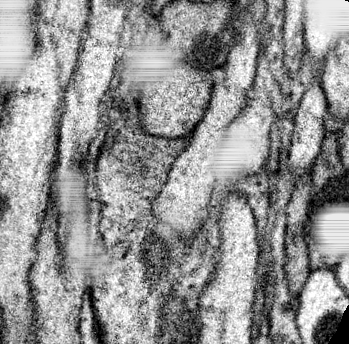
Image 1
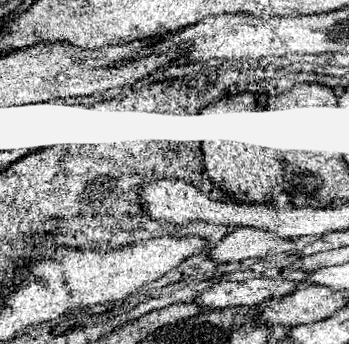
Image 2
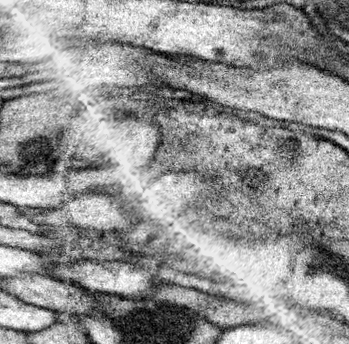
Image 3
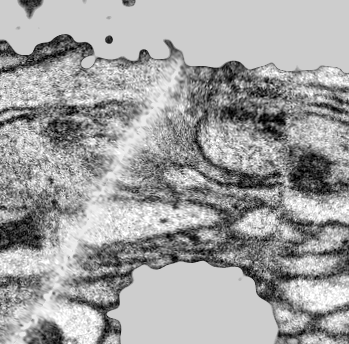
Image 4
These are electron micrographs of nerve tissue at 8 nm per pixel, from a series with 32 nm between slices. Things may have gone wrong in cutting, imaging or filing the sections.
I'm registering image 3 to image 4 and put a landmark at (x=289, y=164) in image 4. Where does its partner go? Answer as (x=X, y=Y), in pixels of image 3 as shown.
(x=61, y=146)

